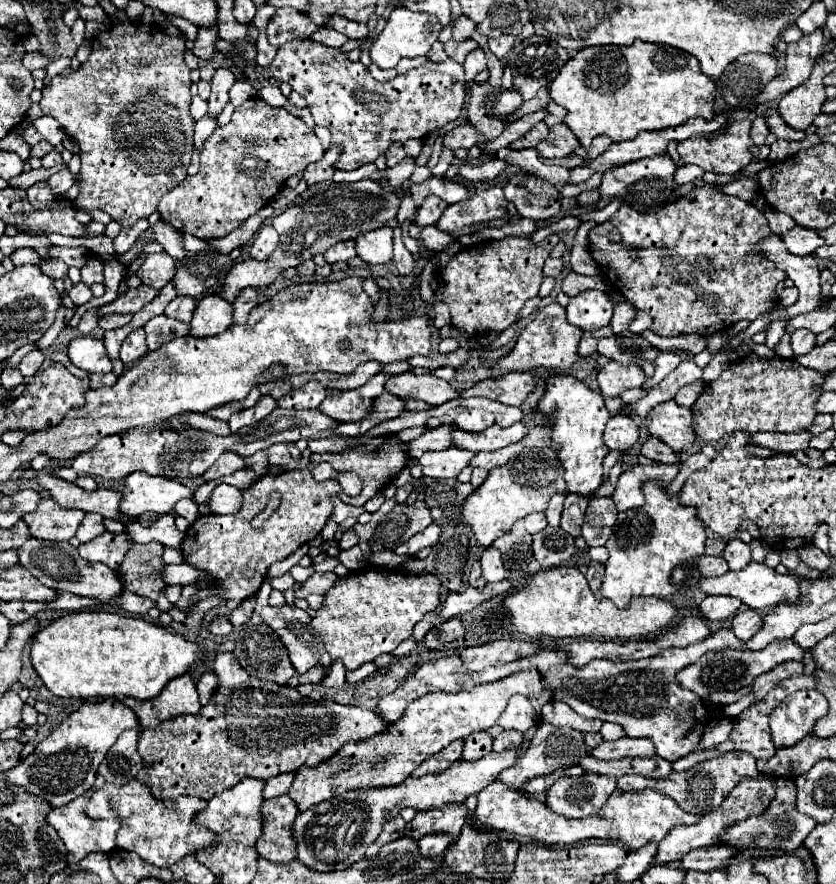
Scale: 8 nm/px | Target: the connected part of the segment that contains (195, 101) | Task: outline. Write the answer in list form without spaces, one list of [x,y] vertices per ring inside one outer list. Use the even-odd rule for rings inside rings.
[[[198,95],[192,97],[190,113],[196,121],[207,113],[207,109],[207,101],[201,99]]]

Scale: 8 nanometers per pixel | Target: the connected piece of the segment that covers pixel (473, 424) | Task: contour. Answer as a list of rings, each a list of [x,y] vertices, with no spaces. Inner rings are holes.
[[[457,415],[455,417],[455,421],[453,421],[453,425],[457,425],[459,429],[463,429],[463,431],[471,431],[471,433],[477,433],[477,431],[483,431],[485,427],[489,427],[489,425],[493,425],[495,423],[495,419],[493,419],[493,415]]]

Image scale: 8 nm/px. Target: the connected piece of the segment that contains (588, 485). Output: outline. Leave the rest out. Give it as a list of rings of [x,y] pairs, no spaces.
[[[555,373],[547,377],[545,393],[535,411],[535,425],[543,425],[551,421],[551,449],[557,453],[565,467],[565,481],[569,493],[591,495],[603,481],[603,457],[607,453],[607,445],[603,441],[603,429],[609,421],[611,413],[605,407],[601,393],[591,391],[581,379],[575,375]]]

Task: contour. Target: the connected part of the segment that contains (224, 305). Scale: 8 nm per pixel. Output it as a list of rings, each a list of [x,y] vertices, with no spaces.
[[[205,295],[199,299],[195,311],[189,335],[193,337],[211,337],[221,331],[225,331],[231,325],[231,303],[221,299],[219,295]]]

